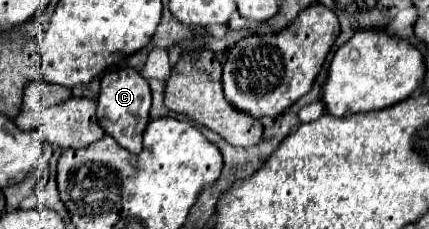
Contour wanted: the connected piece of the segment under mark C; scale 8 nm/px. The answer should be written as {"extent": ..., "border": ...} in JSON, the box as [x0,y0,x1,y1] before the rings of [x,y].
{"extent":[98,67,150,153],"border":[[[120,67],[120,69],[110,69],[104,73],[100,81],[100,93],[98,93],[98,121],[106,133],[110,133],[124,149],[138,153],[142,147],[142,133],[148,125],[150,117],[150,87],[148,81],[130,67]]]}

